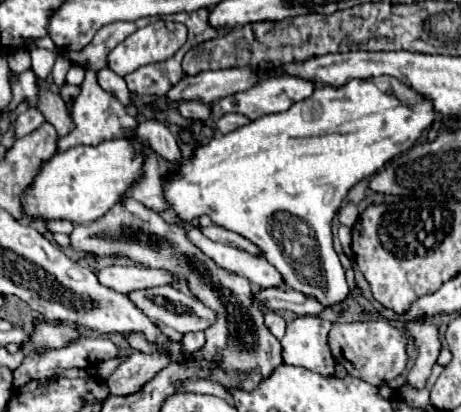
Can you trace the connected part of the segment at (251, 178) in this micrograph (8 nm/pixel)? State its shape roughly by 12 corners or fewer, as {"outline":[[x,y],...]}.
{"outline":[[386,75],[196,145],[180,221],[342,311],[332,217],[436,117]]}

